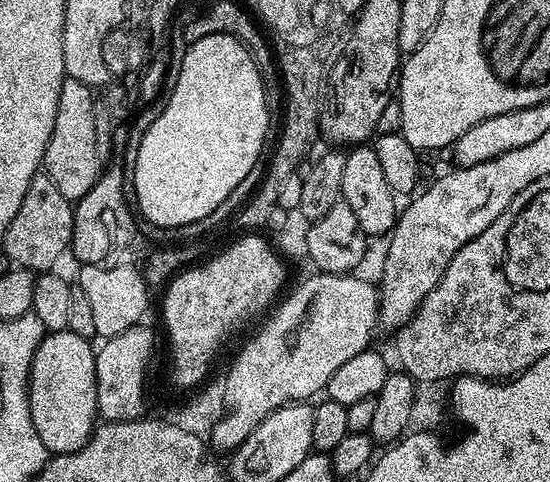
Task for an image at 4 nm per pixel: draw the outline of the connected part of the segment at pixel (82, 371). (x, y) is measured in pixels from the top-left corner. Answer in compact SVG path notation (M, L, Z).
M73 331L45 334L28 378L28 404L34 429L52 455L74 453L87 445L98 426L98 377L95 346Z

